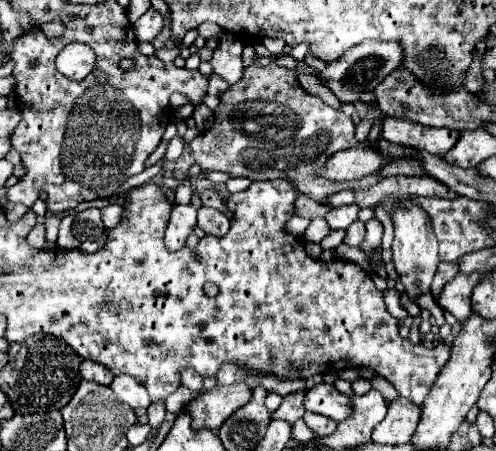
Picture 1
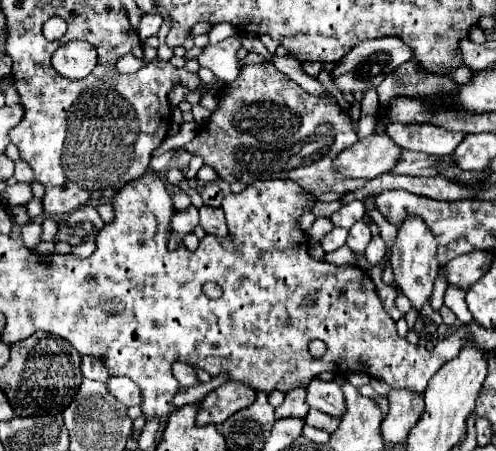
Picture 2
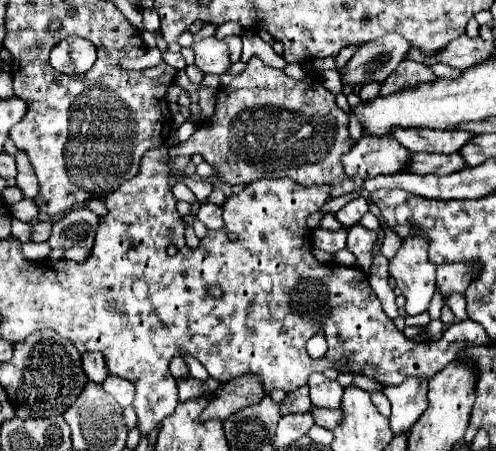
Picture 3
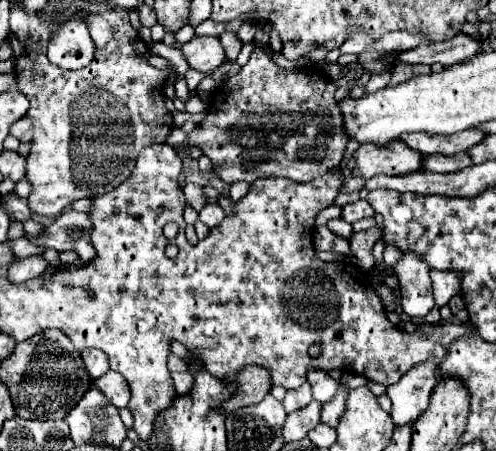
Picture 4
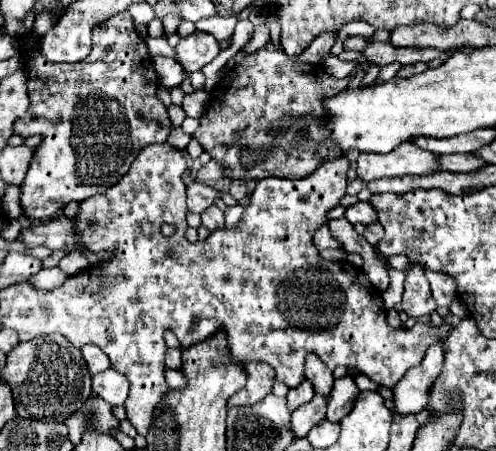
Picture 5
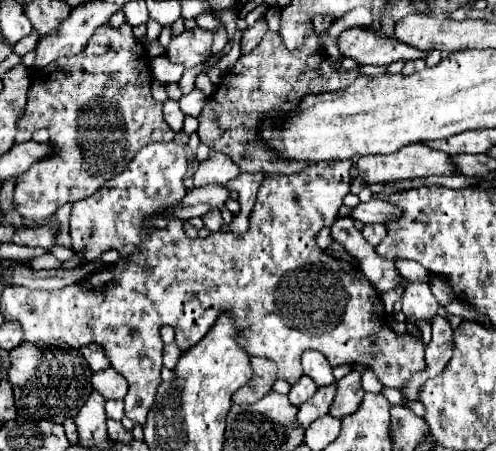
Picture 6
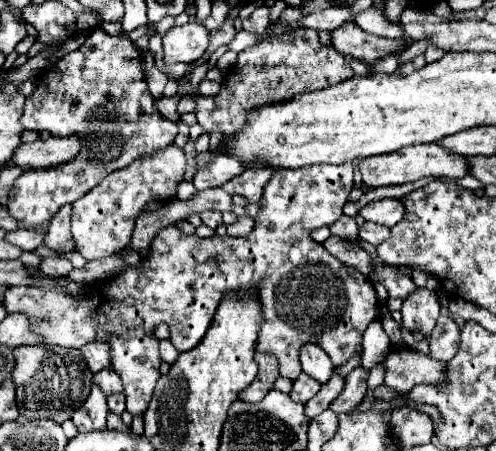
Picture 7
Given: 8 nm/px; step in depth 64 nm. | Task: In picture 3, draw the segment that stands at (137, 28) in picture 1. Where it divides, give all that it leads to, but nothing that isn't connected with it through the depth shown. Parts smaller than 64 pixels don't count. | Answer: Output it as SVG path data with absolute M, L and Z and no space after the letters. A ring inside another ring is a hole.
M154 8L144 10L144 30L148 30L148 32L158 32L160 30L160 16Z

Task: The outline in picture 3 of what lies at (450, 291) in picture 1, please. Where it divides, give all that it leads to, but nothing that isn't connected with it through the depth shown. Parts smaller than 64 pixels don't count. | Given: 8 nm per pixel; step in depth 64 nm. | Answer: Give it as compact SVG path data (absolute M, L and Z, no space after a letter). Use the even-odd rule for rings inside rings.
M450 294L450 296L446 298L446 304L450 306L450 310L454 312L454 316L456 316L458 320L466 320L466 318L468 318L466 300L464 300L462 294Z

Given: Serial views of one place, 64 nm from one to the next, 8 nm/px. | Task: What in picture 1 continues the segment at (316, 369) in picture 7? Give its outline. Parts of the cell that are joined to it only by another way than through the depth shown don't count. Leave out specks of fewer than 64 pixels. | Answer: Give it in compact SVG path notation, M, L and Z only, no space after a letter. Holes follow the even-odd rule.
M320 382L314 388L306 390L304 408L308 412L332 418L334 422L342 422L352 414L352 400L350 396L338 392L332 384Z

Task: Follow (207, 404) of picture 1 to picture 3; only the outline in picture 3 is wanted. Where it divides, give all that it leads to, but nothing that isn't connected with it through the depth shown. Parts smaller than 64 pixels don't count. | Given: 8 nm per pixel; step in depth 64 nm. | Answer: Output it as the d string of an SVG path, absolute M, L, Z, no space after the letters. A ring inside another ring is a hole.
M240 376L236 380L220 384L214 390L212 400L208 402L200 418L202 422L212 420L212 418L226 420L230 414L238 412L240 408L260 402L262 396L264 396L264 390L256 376Z

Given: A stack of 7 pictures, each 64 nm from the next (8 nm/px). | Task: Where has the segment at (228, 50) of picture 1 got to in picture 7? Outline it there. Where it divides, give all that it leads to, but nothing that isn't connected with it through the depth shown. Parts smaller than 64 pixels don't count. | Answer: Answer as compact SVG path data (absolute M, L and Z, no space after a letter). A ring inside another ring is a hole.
M188 22L180 28L172 28L164 38L164 62L166 64L192 64L208 50L208 30L198 22Z

